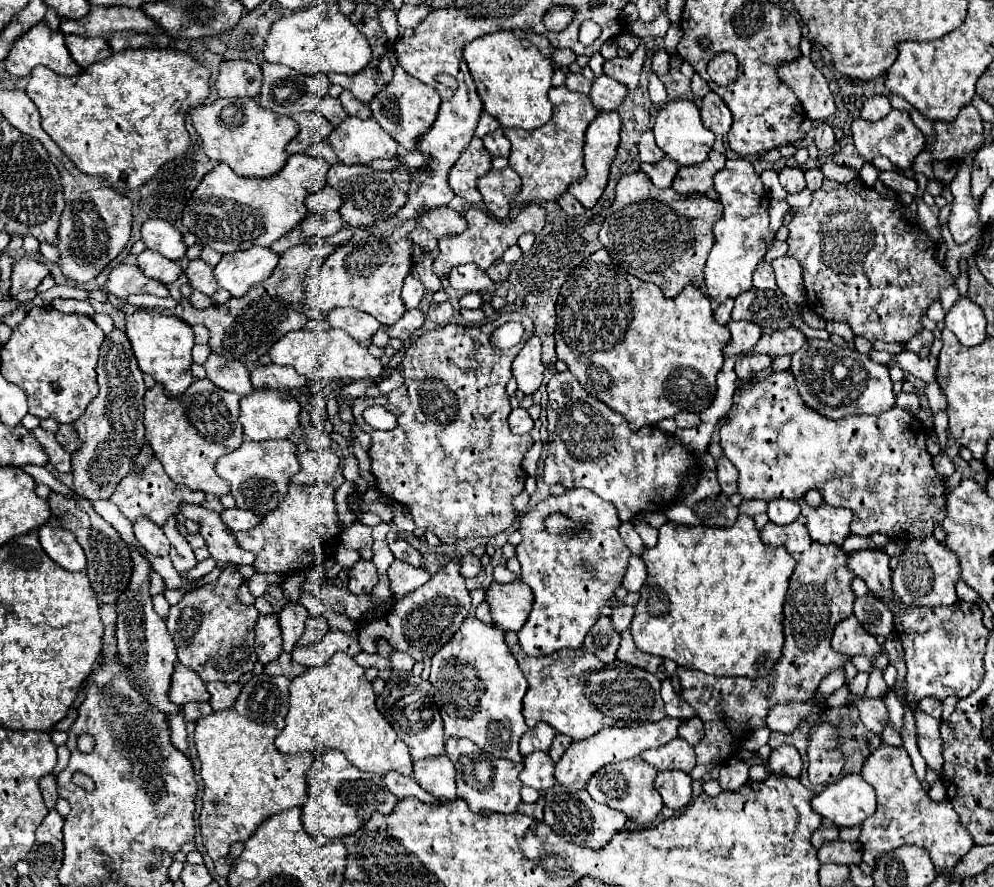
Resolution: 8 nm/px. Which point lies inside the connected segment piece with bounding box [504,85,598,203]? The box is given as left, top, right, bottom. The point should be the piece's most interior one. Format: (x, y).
(548, 159)

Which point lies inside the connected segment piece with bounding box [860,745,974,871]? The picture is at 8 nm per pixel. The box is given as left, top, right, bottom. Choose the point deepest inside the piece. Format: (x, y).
(906, 815)

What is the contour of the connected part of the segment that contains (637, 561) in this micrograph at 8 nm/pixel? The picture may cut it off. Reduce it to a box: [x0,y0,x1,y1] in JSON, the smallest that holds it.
[622,555,648,591]

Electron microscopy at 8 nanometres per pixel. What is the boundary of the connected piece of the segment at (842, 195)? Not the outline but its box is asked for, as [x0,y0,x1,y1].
[788,179,954,343]

